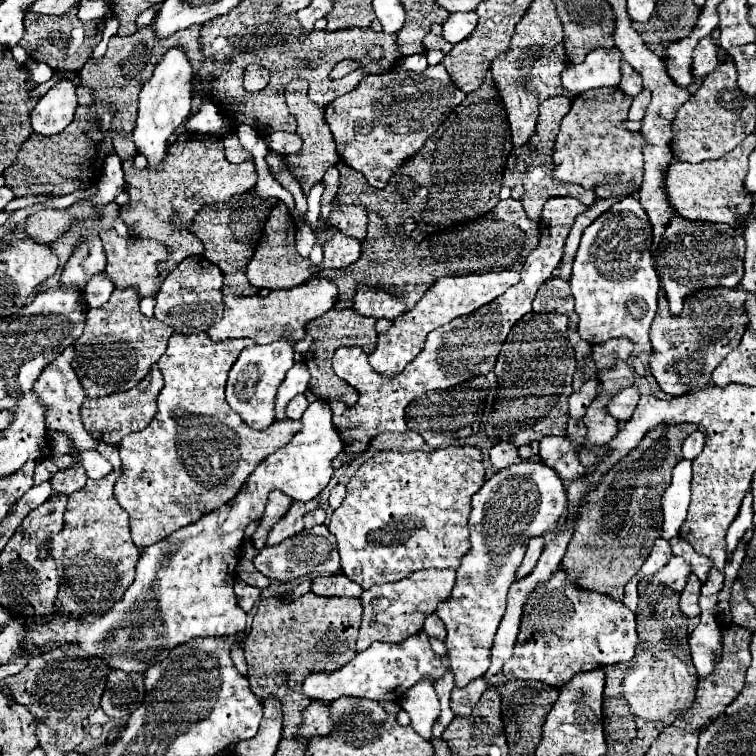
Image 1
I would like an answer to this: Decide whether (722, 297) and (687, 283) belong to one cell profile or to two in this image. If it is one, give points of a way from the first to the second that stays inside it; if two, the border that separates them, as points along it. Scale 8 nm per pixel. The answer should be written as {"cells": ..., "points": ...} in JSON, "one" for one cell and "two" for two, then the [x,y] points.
{"cells":"two","points":[[682,311],[685,301],[697,291],[704,288],[724,287],[733,289],[738,287]]}

